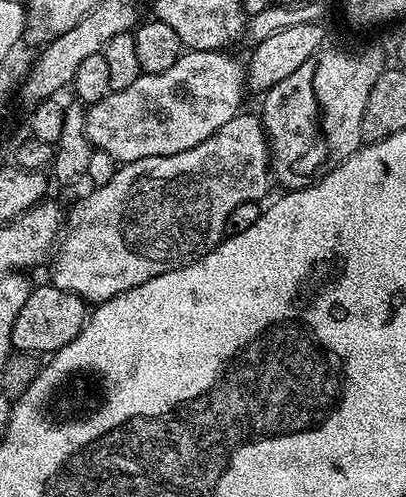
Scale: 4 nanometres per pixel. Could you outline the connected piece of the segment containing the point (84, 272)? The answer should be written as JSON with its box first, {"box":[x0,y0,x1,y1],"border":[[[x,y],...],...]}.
{"box":[49,112,272,304],"border":[[[239,112],[232,120],[228,120],[228,124],[224,124],[224,128],[212,132],[212,136],[208,136],[208,140],[196,144],[196,148],[188,148],[188,152],[176,152],[172,156],[148,156],[144,160],[119,165],[118,170],[112,176],[112,180],[108,180],[106,186],[94,186],[91,189],[91,194],[87,198],[80,199],[78,207],[71,214],[69,211],[68,217],[65,219],[64,233],[57,243],[52,254],[52,261],[49,263],[49,266],[51,265],[49,281],[56,288],[77,294],[79,298],[87,303],[97,304],[108,301],[108,299],[120,292],[128,292],[164,272],[178,270],[181,266],[186,266],[190,262],[196,261],[197,258],[204,256],[210,250],[215,250],[218,243],[222,241],[227,233],[228,216],[232,216],[232,211],[245,202],[261,203],[263,201],[262,197],[270,190],[270,182],[272,186],[270,144],[266,141],[266,131],[263,130],[261,117],[257,113],[246,113]]]}

